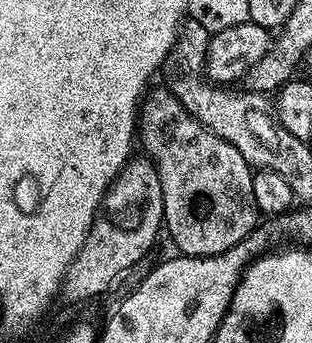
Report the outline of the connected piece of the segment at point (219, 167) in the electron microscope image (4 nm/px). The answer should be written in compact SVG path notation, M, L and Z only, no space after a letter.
M163 92L160 98L155 98L151 102L151 111L146 111L145 122L151 126L167 126L155 139L151 142L151 154L149 153L150 161L154 162L155 170L159 174L161 180L161 200L163 201L163 221L165 230L171 233L171 238L175 241L175 246L180 255L183 256L206 256L208 254L220 254L229 248L233 248L233 244L237 244L245 237L249 231L255 229L260 221L261 215L257 204L253 200L253 168L245 160L245 156L241 156L241 152L237 152L237 148L233 148L233 144L229 144L225 140L221 140L221 136L217 136L209 128L205 128L200 122L192 116L183 105L176 100L170 92Z

